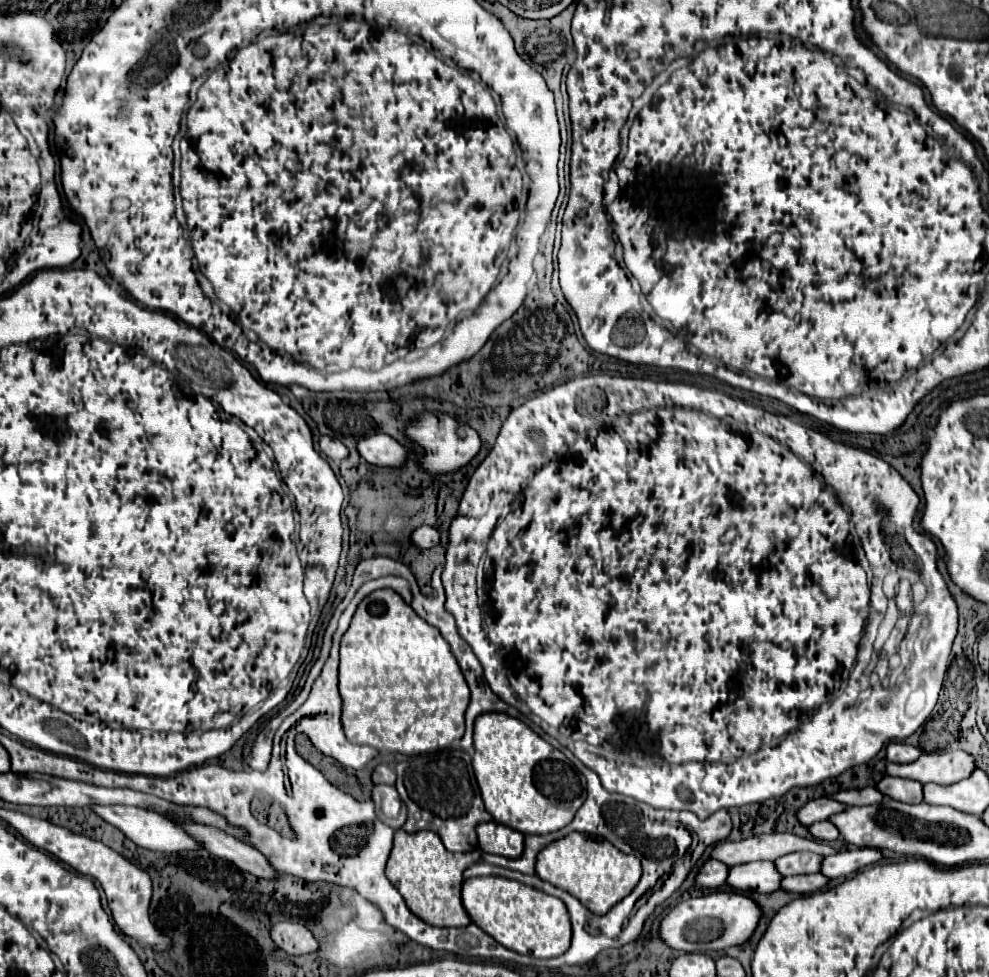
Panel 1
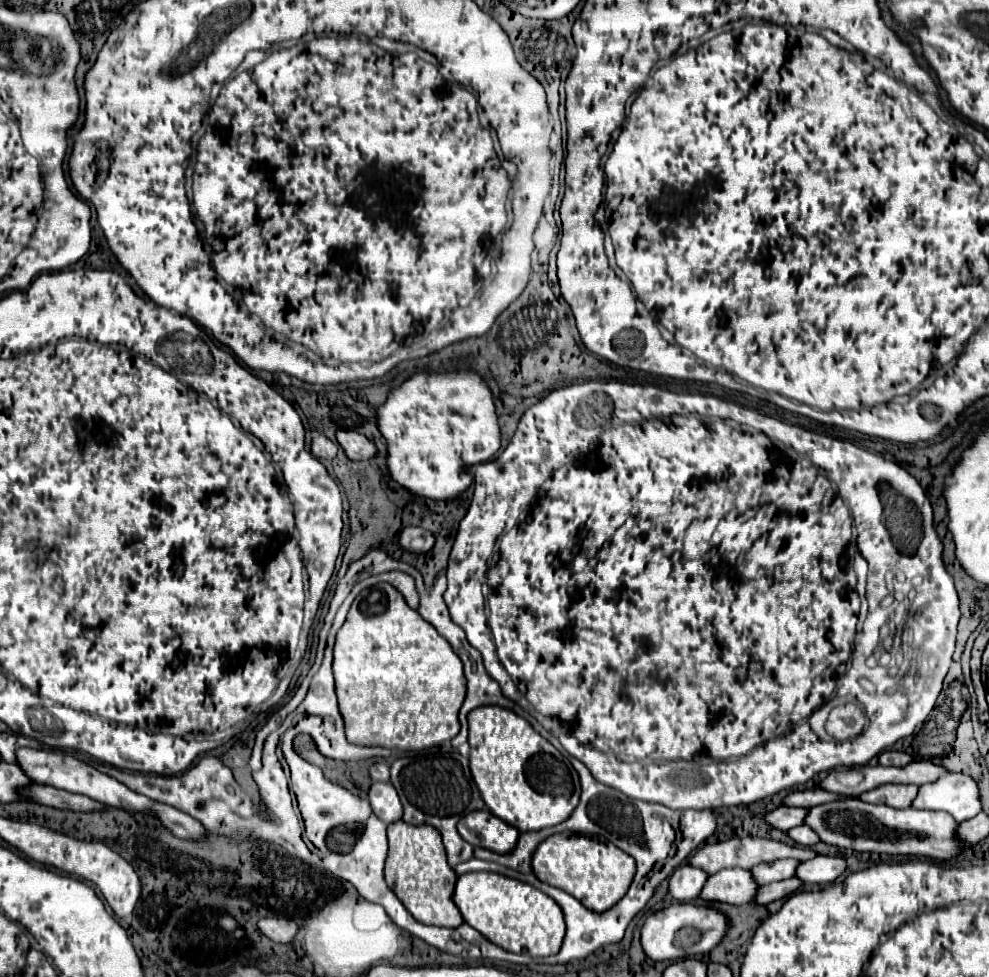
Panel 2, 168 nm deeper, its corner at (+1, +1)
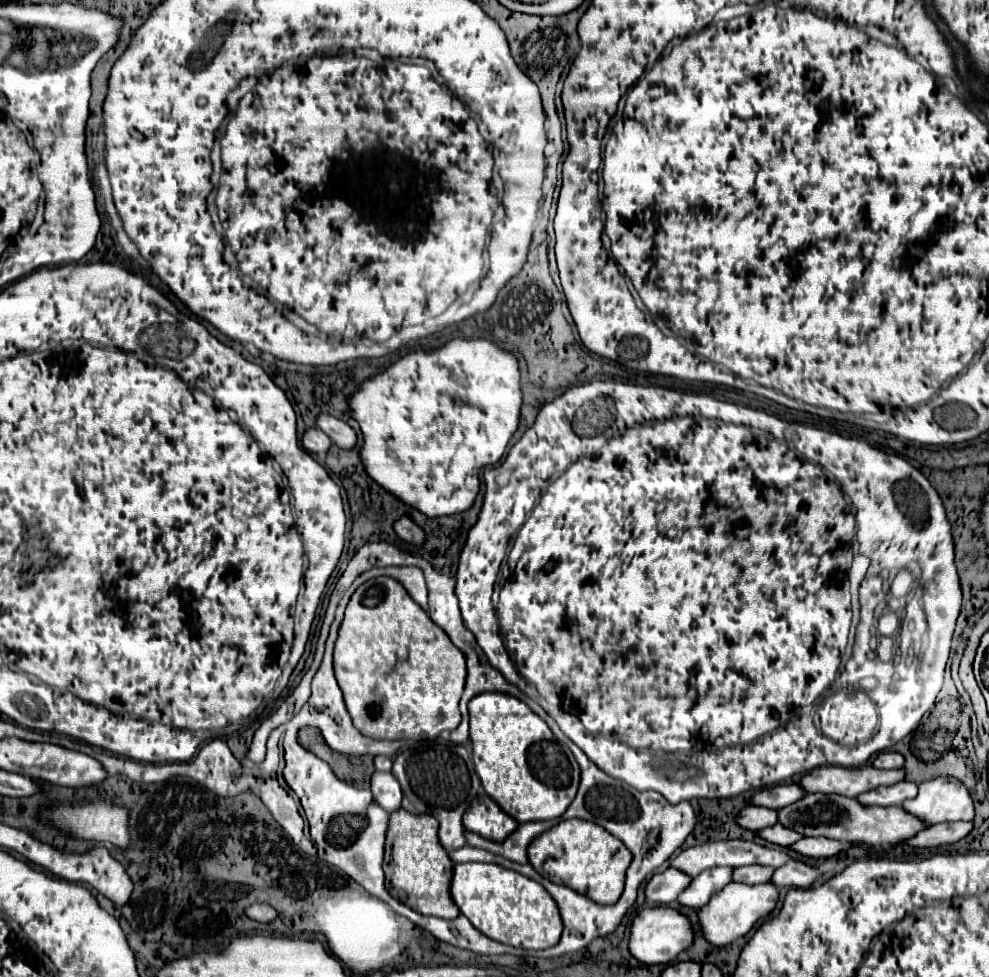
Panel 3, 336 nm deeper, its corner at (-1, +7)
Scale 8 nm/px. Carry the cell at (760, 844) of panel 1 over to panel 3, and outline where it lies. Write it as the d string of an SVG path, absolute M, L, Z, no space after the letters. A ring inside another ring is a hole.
M725 840L725 842L705 842L693 848L683 850L673 862L671 868L683 870L685 874L697 876L707 868L715 866L771 866L779 868L789 860L789 854L783 850L767 848L755 842L745 842L745 840Z

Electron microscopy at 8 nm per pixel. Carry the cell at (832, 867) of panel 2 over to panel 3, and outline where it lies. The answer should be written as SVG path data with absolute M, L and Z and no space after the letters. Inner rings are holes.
M791 860L787 864L783 864L781 868L777 868L771 876L769 882L775 882L775 886L779 888L809 888L817 878L817 868L799 862L799 860Z

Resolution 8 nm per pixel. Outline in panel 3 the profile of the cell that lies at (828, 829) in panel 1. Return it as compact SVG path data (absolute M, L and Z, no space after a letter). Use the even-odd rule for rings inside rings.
M775 824L775 826L769 826L769 828L763 828L757 832L759 838L771 842L771 844L777 844L777 846L791 846L795 844L797 840L801 840L803 836L789 830L789 828L783 828L781 824Z

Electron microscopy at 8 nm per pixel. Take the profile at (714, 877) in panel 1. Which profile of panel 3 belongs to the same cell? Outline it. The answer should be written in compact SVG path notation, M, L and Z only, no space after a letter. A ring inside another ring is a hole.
M667 868L661 874L655 874L645 886L645 900L655 904L669 904L689 886L691 878L679 870Z

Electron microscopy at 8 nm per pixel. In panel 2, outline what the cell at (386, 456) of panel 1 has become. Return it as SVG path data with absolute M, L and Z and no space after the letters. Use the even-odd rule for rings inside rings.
M341 430L337 432L337 442L351 460L371 460L377 454L377 446L359 432Z

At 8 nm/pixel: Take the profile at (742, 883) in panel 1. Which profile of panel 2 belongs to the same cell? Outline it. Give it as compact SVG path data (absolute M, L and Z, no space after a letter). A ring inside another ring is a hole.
M727 868L709 876L701 890L703 900L715 902L729 902L729 904L745 904L757 896L757 882L753 880L751 870L745 872L743 868Z

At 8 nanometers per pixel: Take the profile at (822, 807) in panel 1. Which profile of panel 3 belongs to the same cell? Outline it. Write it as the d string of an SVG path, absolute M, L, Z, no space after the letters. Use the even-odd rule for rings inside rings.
M745 806L735 822L745 828L745 830L761 830L761 828L767 828L767 826L773 826L777 822L777 812L775 810L769 810L769 808L759 808L759 806Z

